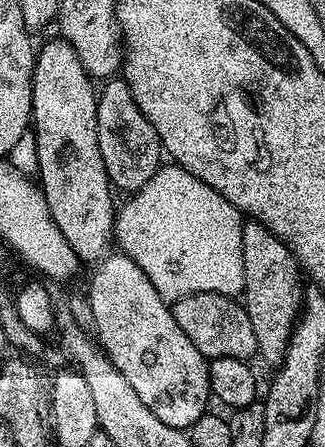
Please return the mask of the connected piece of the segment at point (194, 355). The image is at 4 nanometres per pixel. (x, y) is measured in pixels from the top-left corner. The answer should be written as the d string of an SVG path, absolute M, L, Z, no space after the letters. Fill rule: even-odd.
M55 39L37 50L34 59L34 94L32 95L32 130L36 139L36 152L39 165L37 180L46 205L50 208L56 227L68 239L68 243L78 256L79 262L94 265L90 269L89 305L92 316L96 319L94 333L102 350L124 379L128 379L132 391L140 395L144 407L160 419L160 423L168 423L168 427L189 430L196 419L200 419L208 411L206 404L211 404L210 367L207 358L192 347L192 339L180 331L180 323L176 323L174 310L152 287L148 275L121 251L110 253L110 245L115 244L114 218L116 216L115 194L108 175L104 171L104 159L100 159L100 143L96 135L98 122L98 98L96 85L86 68L80 63L76 51L67 41Z

